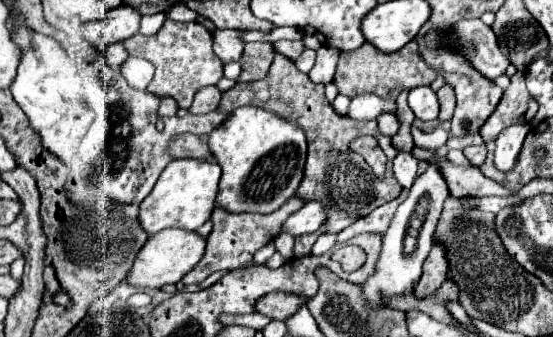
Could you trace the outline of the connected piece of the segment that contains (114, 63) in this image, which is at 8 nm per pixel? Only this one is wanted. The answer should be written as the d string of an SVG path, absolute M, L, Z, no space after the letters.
M122 41L111 44L105 52L106 62L114 71L121 70L121 66L127 56L128 53L122 44Z

